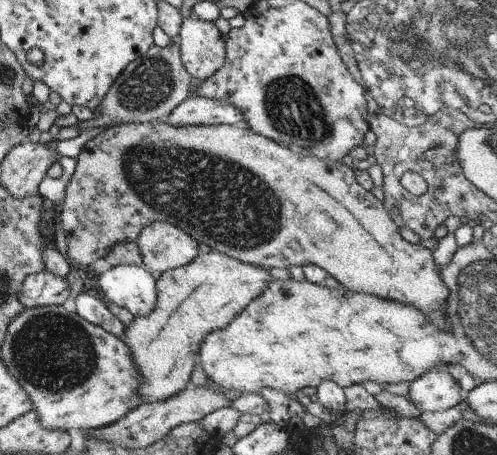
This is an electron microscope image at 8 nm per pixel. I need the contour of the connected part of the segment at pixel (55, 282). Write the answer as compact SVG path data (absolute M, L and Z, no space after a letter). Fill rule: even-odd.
M43 270L23 278L17 300L24 309L42 306L61 306L69 296L63 277L53 276Z

